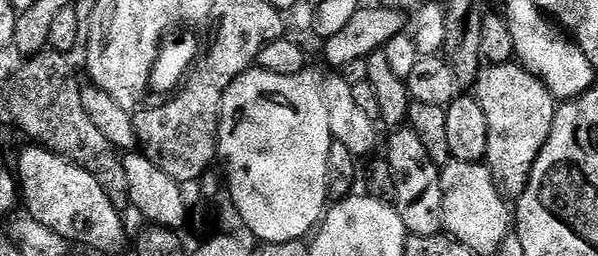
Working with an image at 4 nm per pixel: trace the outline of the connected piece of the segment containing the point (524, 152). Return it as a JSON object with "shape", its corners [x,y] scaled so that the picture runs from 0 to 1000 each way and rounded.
{"shape":[[[856,238],[813,254],[798,301],[794,379],[814,449],[809,629],[828,703],[828,734],[846,781],[871,773],[888,703],[895,625],[901,625],[901,594],[908,594],[908,563],[921,531],[933,402],[898,293]]]}

